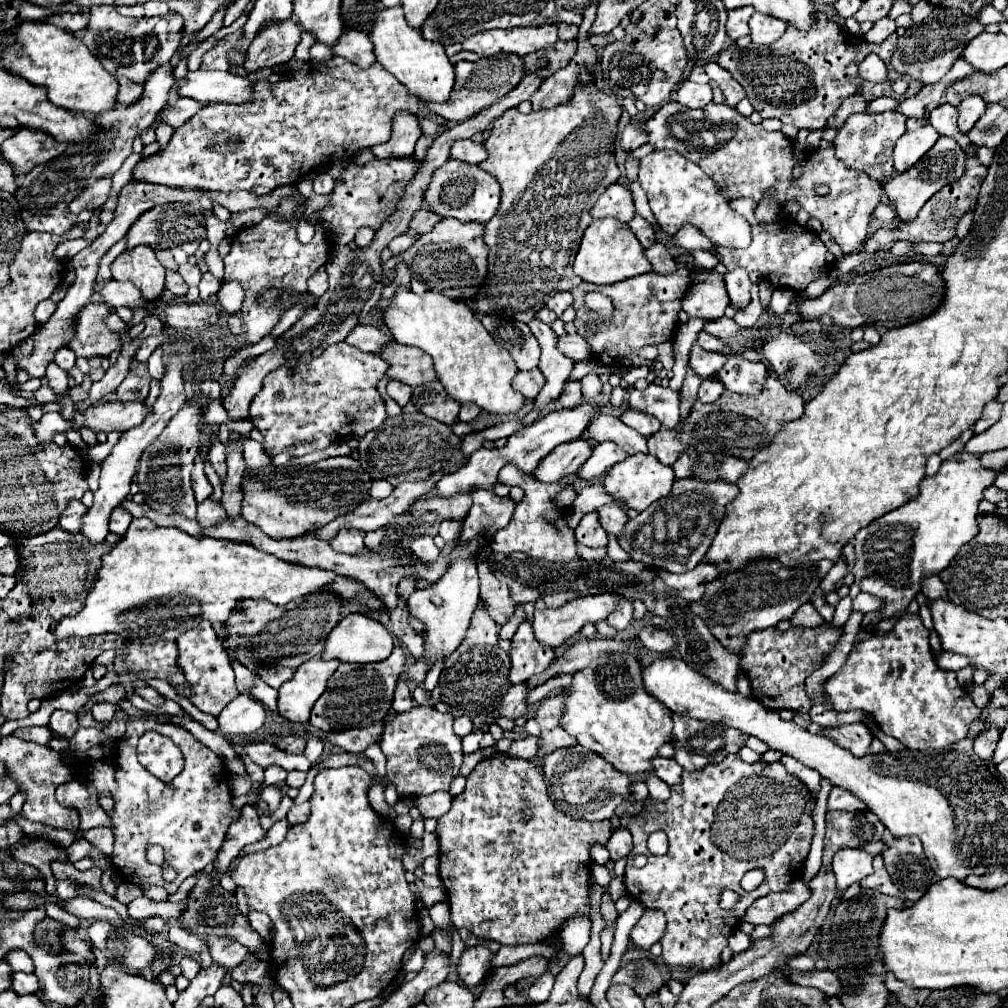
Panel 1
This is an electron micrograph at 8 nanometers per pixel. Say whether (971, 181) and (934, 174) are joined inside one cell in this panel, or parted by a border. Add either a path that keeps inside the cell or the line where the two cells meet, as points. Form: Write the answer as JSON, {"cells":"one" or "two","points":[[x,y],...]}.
{"cells":"two","points":[[919,211],[945,185],[950,185],[953,181],[958,181],[963,176],[966,169],[966,152]]}

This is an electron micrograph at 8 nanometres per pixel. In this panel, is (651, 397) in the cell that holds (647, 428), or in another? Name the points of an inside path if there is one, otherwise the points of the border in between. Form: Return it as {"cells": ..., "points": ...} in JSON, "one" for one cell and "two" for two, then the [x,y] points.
{"cells":"two","points":[[627,406],[633,408],[635,411],[643,412],[645,415],[655,417],[656,420],[660,421],[662,428]]}

